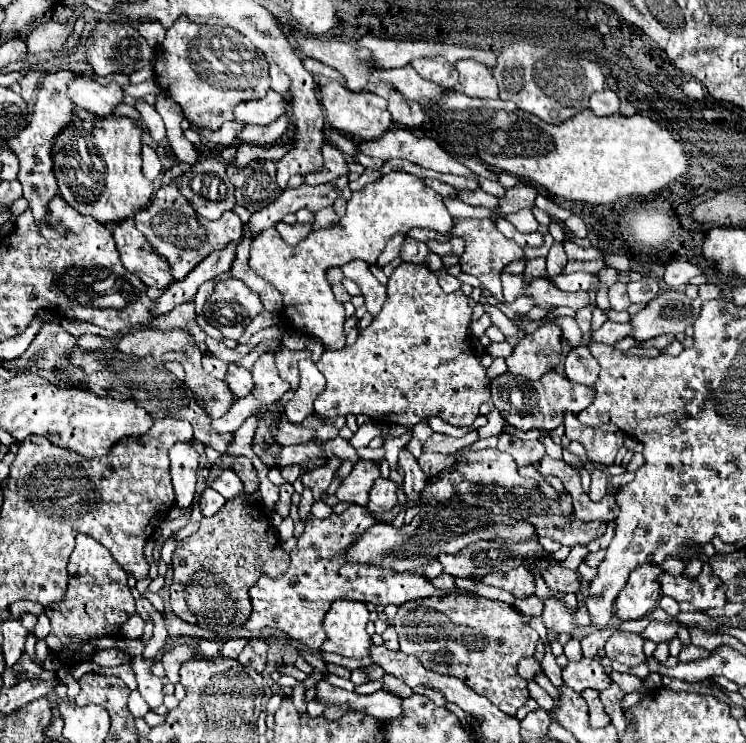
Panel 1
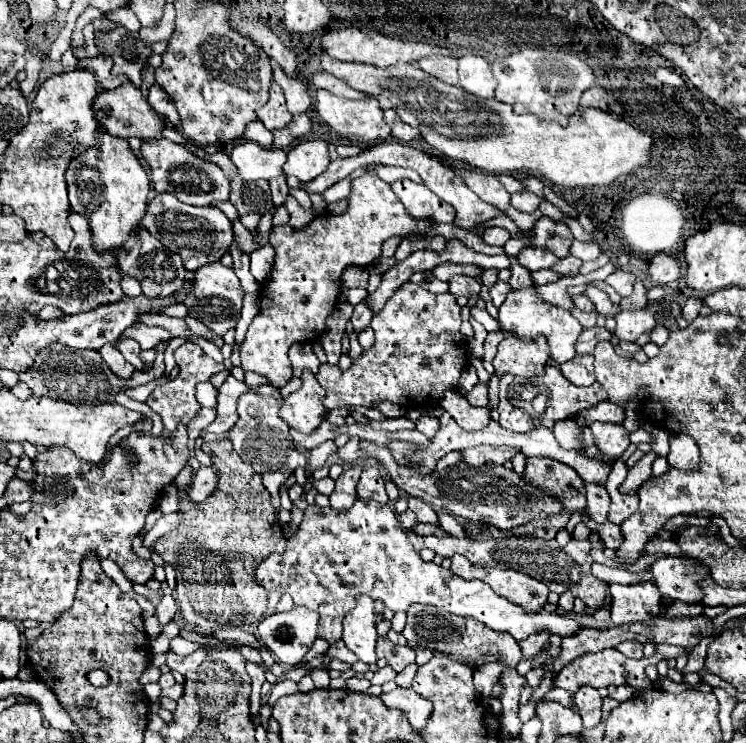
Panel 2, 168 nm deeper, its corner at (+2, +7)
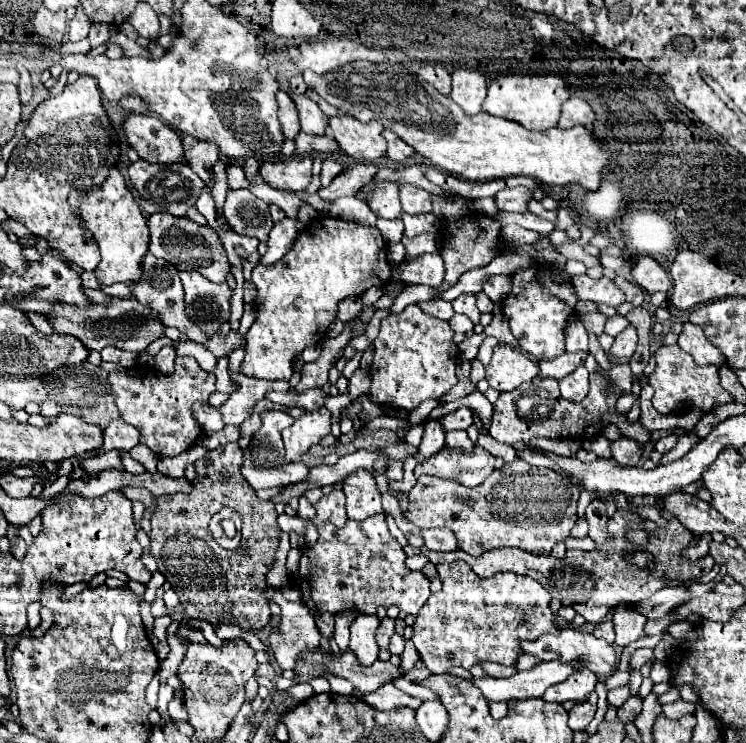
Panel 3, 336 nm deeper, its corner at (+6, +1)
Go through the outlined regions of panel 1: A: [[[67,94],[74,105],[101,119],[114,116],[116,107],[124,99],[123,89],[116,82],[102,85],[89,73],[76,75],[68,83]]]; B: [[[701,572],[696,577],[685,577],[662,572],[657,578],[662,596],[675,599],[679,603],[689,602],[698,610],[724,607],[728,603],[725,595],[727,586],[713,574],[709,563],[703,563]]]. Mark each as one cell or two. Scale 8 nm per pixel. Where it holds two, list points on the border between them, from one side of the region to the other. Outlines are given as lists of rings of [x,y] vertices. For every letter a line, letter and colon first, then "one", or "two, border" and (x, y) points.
A: one
B: one

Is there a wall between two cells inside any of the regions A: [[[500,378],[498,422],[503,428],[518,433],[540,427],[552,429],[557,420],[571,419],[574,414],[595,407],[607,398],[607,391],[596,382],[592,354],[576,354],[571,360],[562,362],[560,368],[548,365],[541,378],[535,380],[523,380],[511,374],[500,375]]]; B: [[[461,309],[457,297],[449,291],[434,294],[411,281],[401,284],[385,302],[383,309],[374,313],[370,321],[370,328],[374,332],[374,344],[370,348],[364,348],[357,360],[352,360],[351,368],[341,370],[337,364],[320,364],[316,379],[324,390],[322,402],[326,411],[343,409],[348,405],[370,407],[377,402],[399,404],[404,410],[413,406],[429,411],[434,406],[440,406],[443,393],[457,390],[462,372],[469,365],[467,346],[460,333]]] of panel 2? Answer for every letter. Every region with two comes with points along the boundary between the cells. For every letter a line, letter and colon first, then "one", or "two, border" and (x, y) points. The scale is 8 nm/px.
A: two, border (560, 368), (560, 371), (577, 385), (588, 385), (593, 381), (595, 382)
B: one

